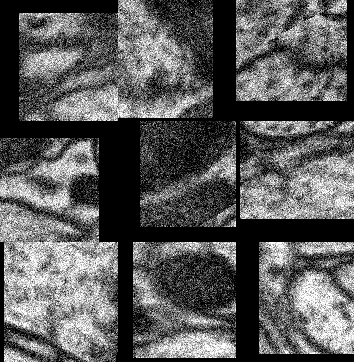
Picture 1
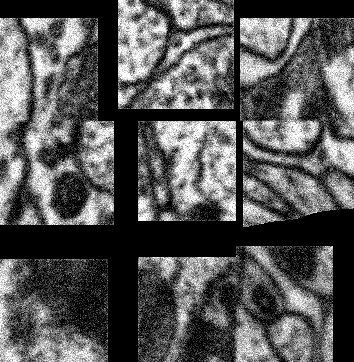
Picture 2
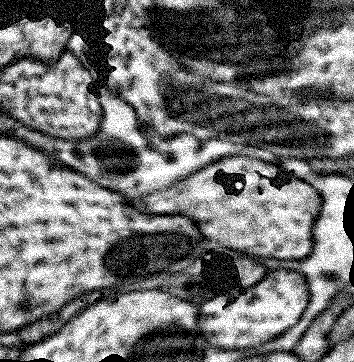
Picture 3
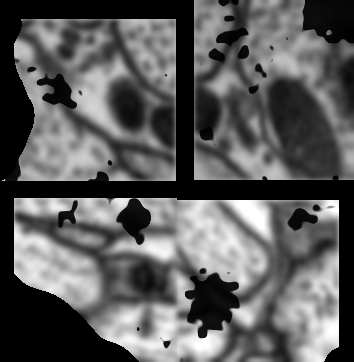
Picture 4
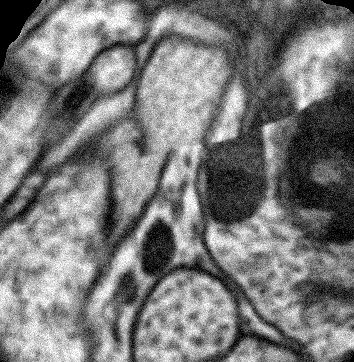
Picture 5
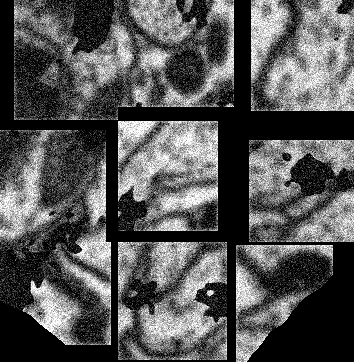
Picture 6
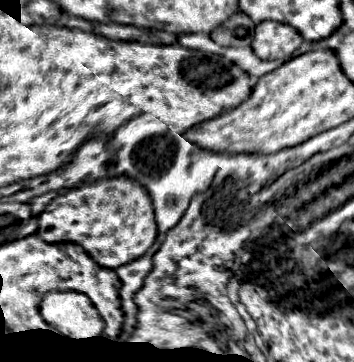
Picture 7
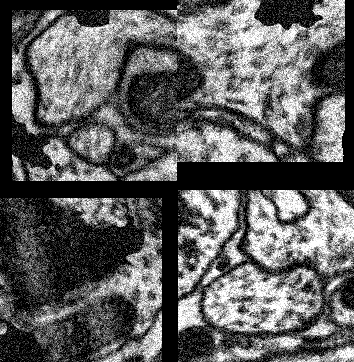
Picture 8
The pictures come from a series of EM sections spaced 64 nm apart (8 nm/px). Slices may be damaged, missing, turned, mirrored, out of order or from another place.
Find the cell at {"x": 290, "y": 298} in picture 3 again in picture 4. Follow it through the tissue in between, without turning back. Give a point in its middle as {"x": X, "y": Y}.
{"x": 159, "y": 333}

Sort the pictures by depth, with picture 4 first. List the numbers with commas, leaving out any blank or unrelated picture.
4, 6, 5, 2, 7, 1, 8, 3

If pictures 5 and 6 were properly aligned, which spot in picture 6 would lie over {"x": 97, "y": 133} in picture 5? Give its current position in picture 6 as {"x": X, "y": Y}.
{"x": 194, "y": 190}

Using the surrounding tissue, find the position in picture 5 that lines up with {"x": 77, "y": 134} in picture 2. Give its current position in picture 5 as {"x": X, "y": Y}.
{"x": 136, "y": 319}

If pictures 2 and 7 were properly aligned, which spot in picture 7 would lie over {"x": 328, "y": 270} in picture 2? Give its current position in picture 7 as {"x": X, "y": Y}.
{"x": 220, "y": 92}

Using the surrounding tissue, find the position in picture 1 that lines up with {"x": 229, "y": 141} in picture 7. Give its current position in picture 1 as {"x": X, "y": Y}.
{"x": 50, "y": 221}

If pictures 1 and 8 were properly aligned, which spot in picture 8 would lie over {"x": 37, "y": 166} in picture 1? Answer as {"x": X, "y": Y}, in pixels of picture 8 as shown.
{"x": 129, "y": 346}

